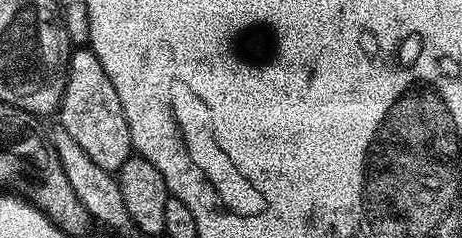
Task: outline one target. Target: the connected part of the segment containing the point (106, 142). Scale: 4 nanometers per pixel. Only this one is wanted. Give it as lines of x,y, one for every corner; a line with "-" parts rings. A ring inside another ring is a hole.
79,48
72,53
71,67
67,69
67,87
63,93
63,102
57,111
58,125
93,160
93,164
101,164
101,168
118,172
133,156
129,120
125,120
125,112
121,108
121,96
117,96
117,88
113,88
113,80
105,76
105,68
101,68
101,60
89,48

